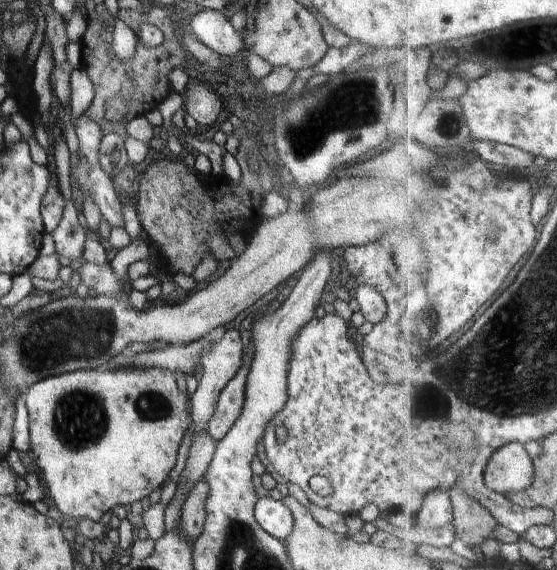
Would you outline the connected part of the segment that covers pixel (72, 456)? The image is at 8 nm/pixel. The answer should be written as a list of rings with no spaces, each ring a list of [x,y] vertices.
[[[103,367],[102,369],[59,374],[31,384],[23,393],[23,397],[29,416],[31,463],[39,469],[38,474],[45,491],[49,493],[49,497],[53,499],[57,509],[69,517],[75,517],[75,519],[88,517],[97,520],[117,505],[130,506],[133,501],[139,501],[147,495],[149,496],[155,489],[162,488],[165,481],[168,480],[169,473],[175,467],[178,449],[191,422],[191,415],[187,409],[191,396],[187,392],[179,390],[174,373],[155,369],[155,367],[151,367],[151,369],[135,369],[135,367],[109,369]]]

